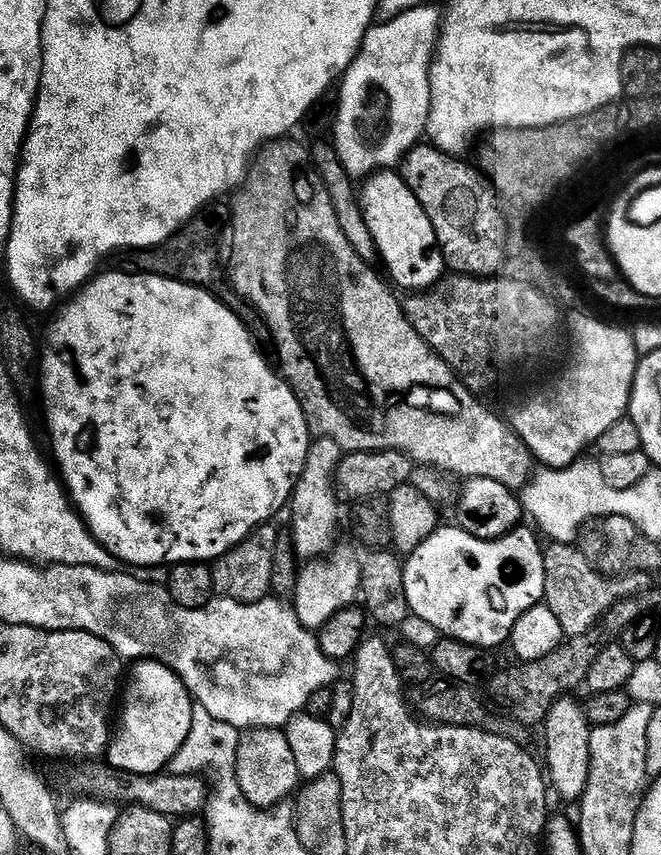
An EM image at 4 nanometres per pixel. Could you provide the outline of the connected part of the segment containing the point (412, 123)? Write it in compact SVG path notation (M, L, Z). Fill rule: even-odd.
M424 11L399 14L389 21L388 26L390 28L388 33L370 32L364 40L362 55L358 56L355 64L348 68L346 79L343 79L339 85L339 88L341 88L338 110L332 128L332 137L330 138L333 148L338 154L339 161L342 162L343 168L353 180L359 180L359 178L364 180L378 171L395 169L397 167L395 165L396 162L400 158L402 160L425 137L423 134L432 110L432 76L430 74L432 58L430 62L430 53L433 55L438 46L441 15ZM418 30L422 31L422 33L416 35L413 42L410 36L414 35ZM374 88L382 90L387 100L390 101L391 116L384 136L378 139L377 142L368 142L367 134L356 127L356 124L358 118L365 116L370 106L370 96Z

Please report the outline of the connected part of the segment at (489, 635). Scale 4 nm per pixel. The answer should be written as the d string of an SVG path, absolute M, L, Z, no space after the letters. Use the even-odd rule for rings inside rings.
M459 526L451 527L437 527L436 532L403 561L409 613L429 624L441 637L479 648L499 649L499 644L507 645L511 641L518 618L544 599L544 552L532 540L480 540Z

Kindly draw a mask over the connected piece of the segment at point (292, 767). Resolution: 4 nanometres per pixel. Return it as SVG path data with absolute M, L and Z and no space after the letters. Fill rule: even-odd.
M249 728L241 735L237 754L236 781L244 797L254 807L265 810L275 809L285 803L301 787L302 779L298 772L298 765L294 762L294 753L284 730Z

